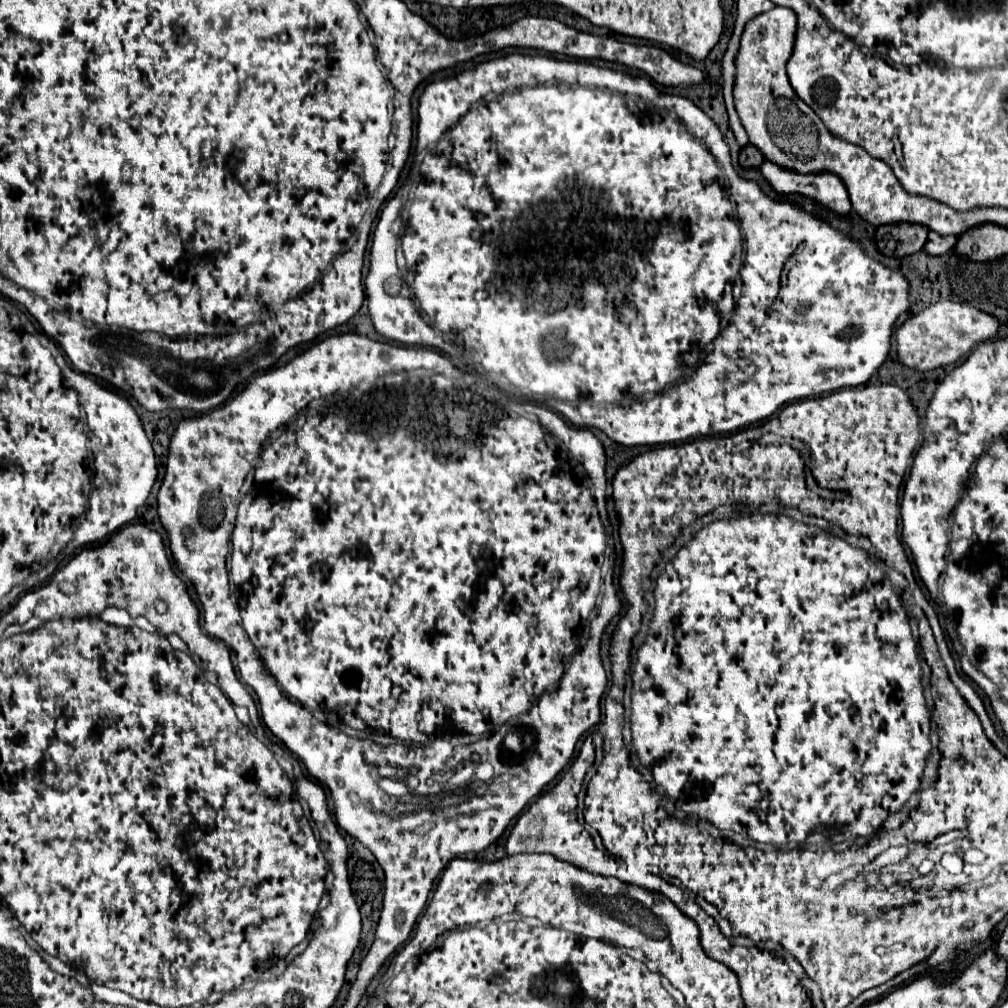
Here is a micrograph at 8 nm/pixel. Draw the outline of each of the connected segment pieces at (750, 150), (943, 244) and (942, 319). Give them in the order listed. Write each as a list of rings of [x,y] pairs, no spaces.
[[[748,144],[746,148],[744,148],[744,156],[746,158],[740,158],[740,164],[742,166],[760,166],[762,162],[764,162],[764,156],[760,154],[760,150],[756,148],[756,146],[752,146],[752,144]]]
[[[930,232],[924,250],[928,254],[944,254],[944,252],[948,252],[956,244],[956,240],[958,240],[956,236],[940,236],[938,232]]]
[[[938,302],[922,310],[920,314],[908,318],[896,332],[898,340],[898,358],[902,364],[926,372],[934,370],[938,366],[946,366],[956,362],[962,354],[970,352],[976,348],[980,342],[988,342],[994,336],[998,336],[1002,328],[1002,322],[988,314],[982,312],[970,304],[960,304],[960,302]]]

